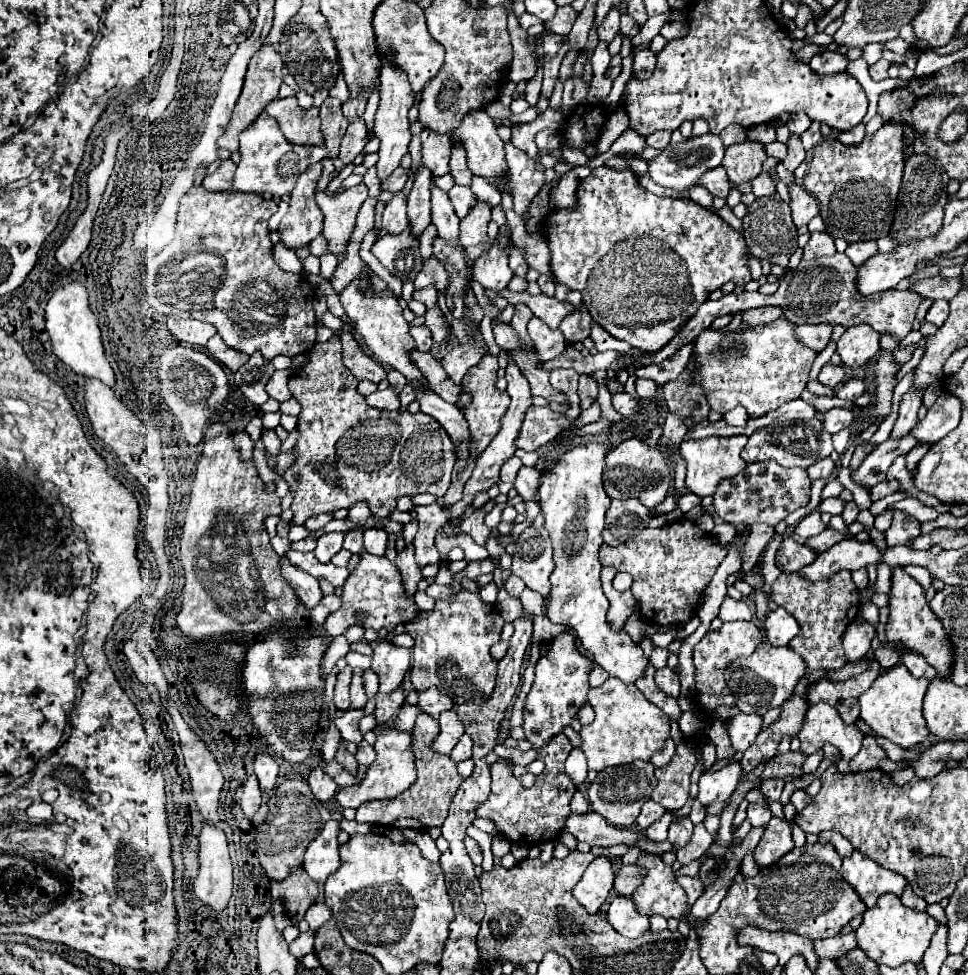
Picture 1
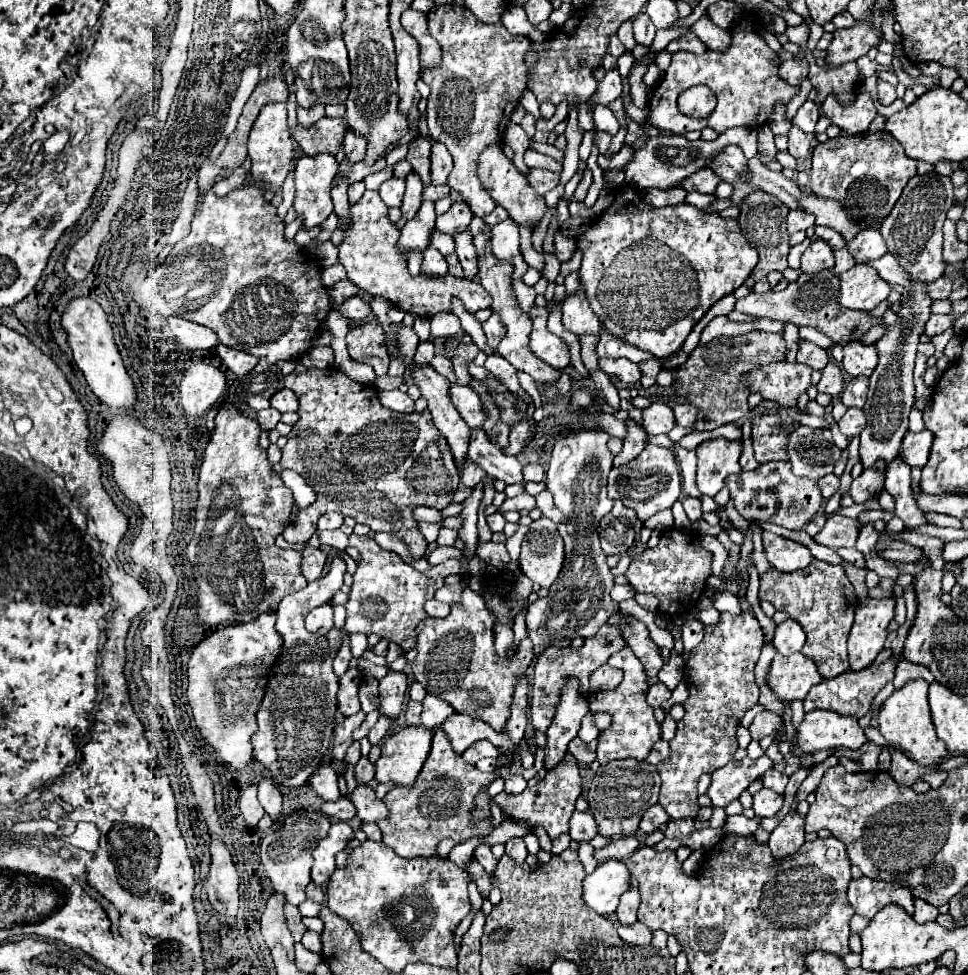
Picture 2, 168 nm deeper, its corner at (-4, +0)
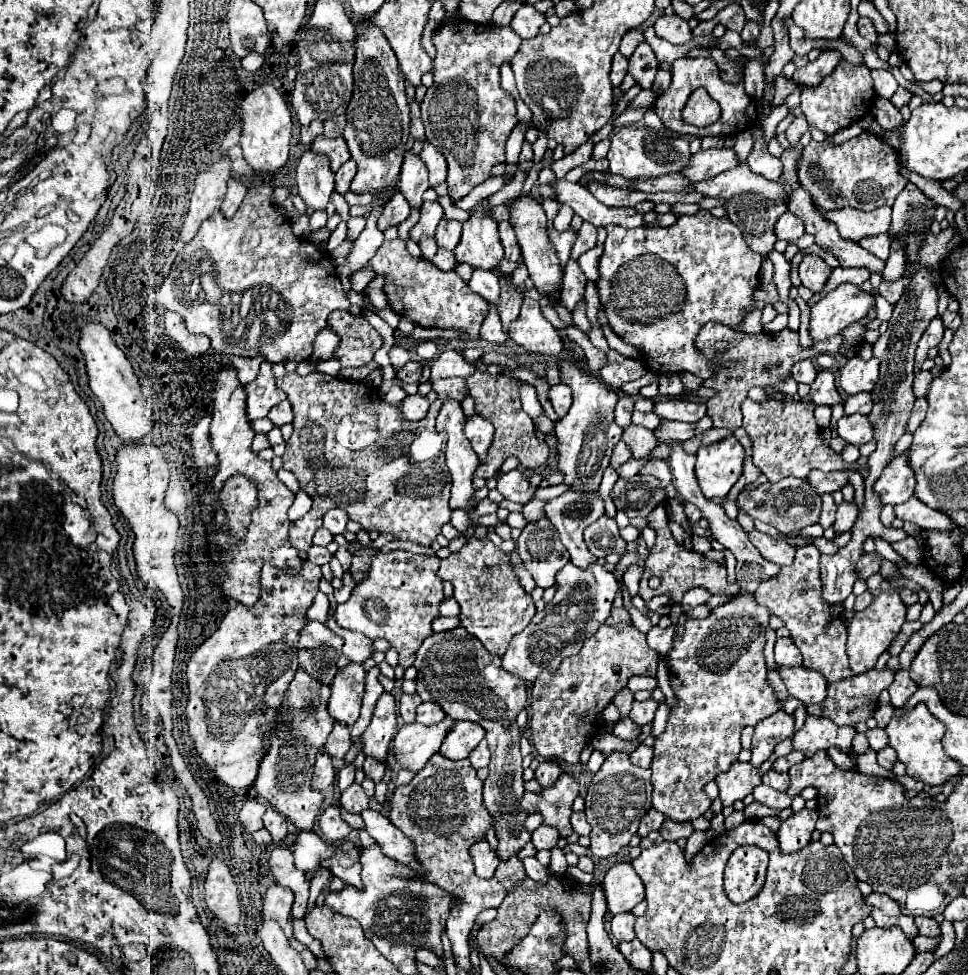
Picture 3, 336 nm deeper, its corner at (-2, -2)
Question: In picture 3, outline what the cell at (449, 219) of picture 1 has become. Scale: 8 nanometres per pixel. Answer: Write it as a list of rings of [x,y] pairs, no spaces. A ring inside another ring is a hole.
[[[474,268],[472,272],[472,278],[468,280],[468,286],[480,294],[482,298],[486,298],[488,302],[496,304],[498,298],[500,298],[500,280],[494,272],[490,270],[480,270],[480,268]]]

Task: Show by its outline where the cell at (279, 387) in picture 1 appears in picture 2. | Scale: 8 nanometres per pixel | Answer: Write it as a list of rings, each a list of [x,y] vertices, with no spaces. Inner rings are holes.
[[[288,388],[276,392],[276,394],[272,396],[270,404],[272,404],[272,408],[276,408],[276,410],[282,412],[282,414],[284,414],[284,412],[296,412],[296,410],[298,410],[298,400],[296,400],[294,392],[290,392]]]

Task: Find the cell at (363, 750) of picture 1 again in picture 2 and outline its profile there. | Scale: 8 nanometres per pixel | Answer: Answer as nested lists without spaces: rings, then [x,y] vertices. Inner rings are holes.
[[[360,758],[354,766],[354,778],[358,784],[368,784],[374,778],[374,764],[368,758]]]

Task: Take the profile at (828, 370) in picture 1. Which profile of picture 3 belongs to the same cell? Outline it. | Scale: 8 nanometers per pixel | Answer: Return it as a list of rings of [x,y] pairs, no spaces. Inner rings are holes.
[[[820,370],[810,386],[810,394],[814,404],[838,404],[840,394],[834,384],[834,374],[830,370]]]

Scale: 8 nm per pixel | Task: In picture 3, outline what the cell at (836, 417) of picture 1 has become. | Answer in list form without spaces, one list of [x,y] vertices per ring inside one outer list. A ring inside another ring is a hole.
[[[852,414],[852,416],[842,416],[836,424],[836,430],[842,440],[850,444],[866,444],[872,440],[872,426],[866,416],[862,414]]]

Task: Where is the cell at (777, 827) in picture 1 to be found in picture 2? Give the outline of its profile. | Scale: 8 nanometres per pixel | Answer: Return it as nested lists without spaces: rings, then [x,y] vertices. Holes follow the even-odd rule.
[[[796,810],[786,814],[782,818],[782,822],[774,828],[774,832],[770,834],[768,846],[774,854],[776,860],[792,856],[802,844],[804,844],[804,816],[798,814]]]

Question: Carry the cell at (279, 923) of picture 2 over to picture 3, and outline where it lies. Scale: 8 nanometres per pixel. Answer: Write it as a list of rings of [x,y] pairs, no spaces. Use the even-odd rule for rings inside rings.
[[[272,884],[264,894],[264,910],[262,910],[264,920],[276,920],[288,938],[294,936],[292,926],[288,924],[292,902],[294,902],[292,890],[278,884]]]

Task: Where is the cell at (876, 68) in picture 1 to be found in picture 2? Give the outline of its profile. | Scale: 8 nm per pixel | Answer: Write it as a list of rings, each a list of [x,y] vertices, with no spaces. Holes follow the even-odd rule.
[[[878,80],[878,102],[882,106],[890,106],[896,100],[896,88],[884,80]]]

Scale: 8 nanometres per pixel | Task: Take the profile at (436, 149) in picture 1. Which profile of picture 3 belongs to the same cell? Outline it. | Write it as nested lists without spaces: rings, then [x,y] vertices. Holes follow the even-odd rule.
[[[424,144],[422,152],[420,152],[420,158],[424,160],[428,172],[430,172],[430,188],[436,188],[438,184],[442,184],[446,180],[446,162],[444,162],[444,156],[432,146],[432,144]]]

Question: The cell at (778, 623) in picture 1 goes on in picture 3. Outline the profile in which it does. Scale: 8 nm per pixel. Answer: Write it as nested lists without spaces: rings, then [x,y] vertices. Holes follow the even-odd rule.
[[[778,638],[774,646],[774,656],[778,666],[802,666],[802,654],[796,650],[796,644],[792,638]]]

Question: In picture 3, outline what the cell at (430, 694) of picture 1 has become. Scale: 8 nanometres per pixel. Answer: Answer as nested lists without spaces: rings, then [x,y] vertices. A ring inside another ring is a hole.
[[[422,702],[416,710],[416,722],[420,724],[436,724],[436,722],[442,722],[446,718],[444,710],[440,710],[440,706],[436,706],[434,702]]]

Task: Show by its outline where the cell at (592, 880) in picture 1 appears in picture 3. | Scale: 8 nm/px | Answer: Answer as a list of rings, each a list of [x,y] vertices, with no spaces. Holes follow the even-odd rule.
[[[628,862],[614,864],[604,874],[602,890],[604,890],[610,914],[630,912],[638,902],[644,900],[642,880],[638,878],[638,874]]]

